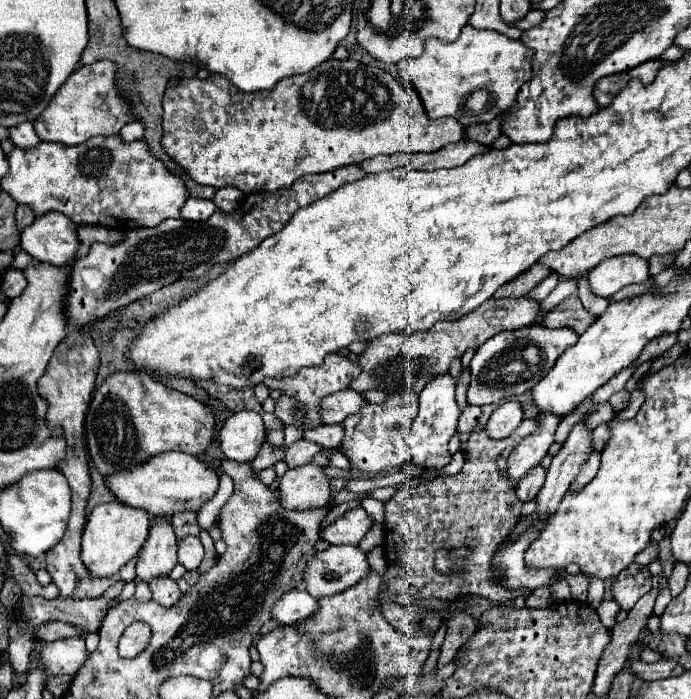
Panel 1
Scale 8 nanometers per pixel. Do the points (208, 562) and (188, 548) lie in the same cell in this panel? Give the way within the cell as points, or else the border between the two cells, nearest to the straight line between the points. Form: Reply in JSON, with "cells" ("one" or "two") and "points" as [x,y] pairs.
{"cells":"two","points":[[197,570],[205,556],[204,546],[202,545],[201,538],[198,535]]}

